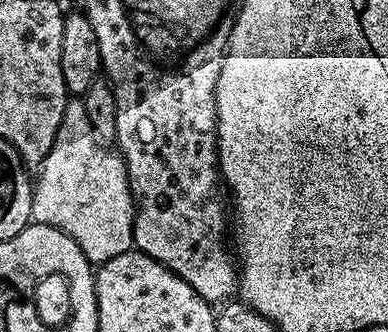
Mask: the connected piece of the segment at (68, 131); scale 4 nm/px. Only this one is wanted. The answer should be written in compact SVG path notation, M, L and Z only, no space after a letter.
M74 97L67 102L60 129L56 133L56 141L52 141L48 157L44 157L42 166L37 168L36 182L32 190L34 200L30 214L33 222L52 225L68 233L68 237L72 237L72 241L80 245L84 257L90 264L101 265L104 261L134 247L134 194L130 192L126 160L117 150L100 143L95 137L81 98Z

